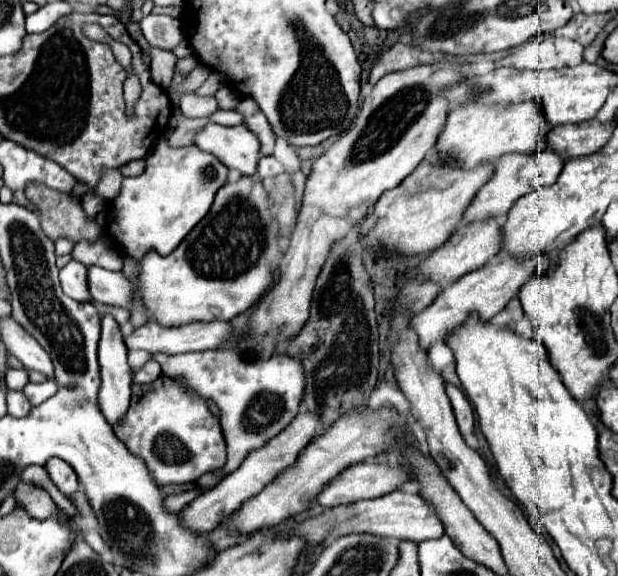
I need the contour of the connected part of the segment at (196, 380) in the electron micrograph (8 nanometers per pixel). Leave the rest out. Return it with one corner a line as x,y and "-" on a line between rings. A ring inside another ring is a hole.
224,347
182,355
154,353
152,359
160,363
168,377
184,377
198,395
210,397
218,405
228,445
228,463
224,473
232,473
252,449
262,447
266,439
278,435
298,415
298,405
304,393
304,369
298,359
288,355
244,361
238,351

